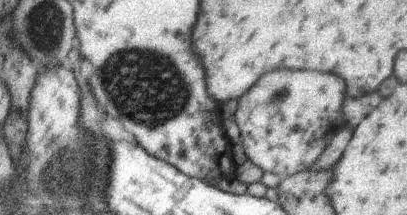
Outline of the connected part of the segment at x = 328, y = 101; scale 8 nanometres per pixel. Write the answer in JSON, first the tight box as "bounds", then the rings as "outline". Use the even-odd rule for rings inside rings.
{"bounds":[233,71,347,179],"outline":[[[271,71],[241,97],[233,118],[240,129],[241,143],[246,151],[246,158],[255,163],[262,171],[269,171],[285,179],[301,172],[313,169],[325,153],[333,138],[346,123],[344,103],[347,99],[347,83],[325,71]]]}

